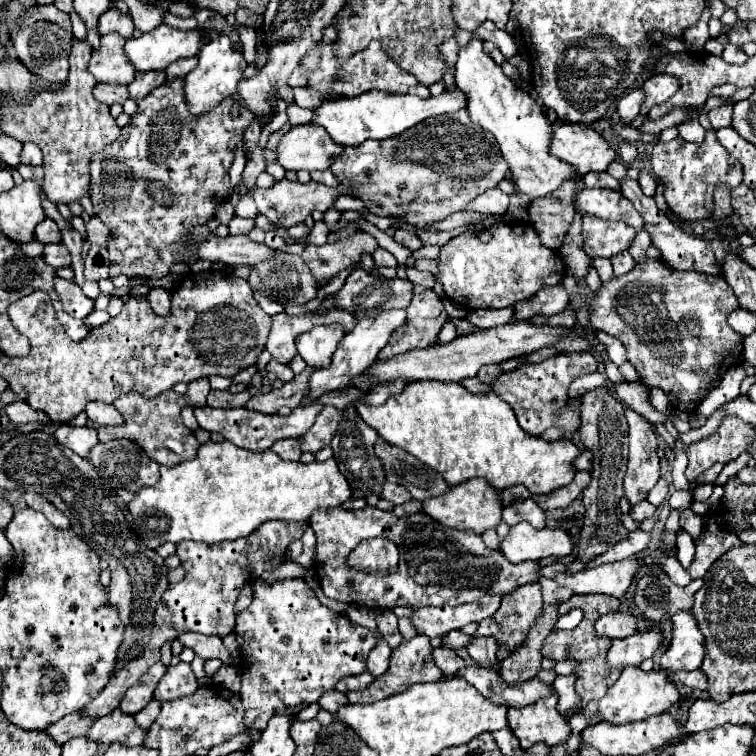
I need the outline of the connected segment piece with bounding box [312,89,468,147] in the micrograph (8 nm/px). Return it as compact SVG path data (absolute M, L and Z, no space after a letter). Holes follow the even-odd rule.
M368 91L362 93L358 97L342 97L338 101L328 101L322 103L316 109L316 119L312 123L322 125L330 137L340 143L340 145L350 145L356 147L360 143L364 143L366 139L388 139L394 135L400 135L402 131L414 127L416 123L434 117L434 115L442 115L442 113L454 113L458 109L466 107L466 95L464 91L444 91L438 97L428 97L428 99L420 99L416 95L386 95L386 91ZM344 141L358 141L358 143L344 143Z

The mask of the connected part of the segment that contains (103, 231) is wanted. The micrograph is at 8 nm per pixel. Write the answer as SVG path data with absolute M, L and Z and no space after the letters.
M92 217L86 223L86 241L106 247L106 243L110 241L110 229L98 217Z

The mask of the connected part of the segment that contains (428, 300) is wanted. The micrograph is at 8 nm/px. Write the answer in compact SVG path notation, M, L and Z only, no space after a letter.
M420 285L414 287L414 299L406 309L406 325L398 329L386 347L378 353L378 359L390 359L398 353L406 353L416 347L430 347L438 341L442 325L448 321L442 301L432 289Z

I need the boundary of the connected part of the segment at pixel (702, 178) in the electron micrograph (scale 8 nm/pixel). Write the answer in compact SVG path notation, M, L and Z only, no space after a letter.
M706 131L706 139L702 147L696 143L688 143L682 137L674 141L662 143L658 141L652 149L652 175L664 183L664 197L666 203L684 221L708 221L712 217L712 191L716 185L736 187L742 183L742 167L738 159L734 161L732 155L718 143L714 131Z

